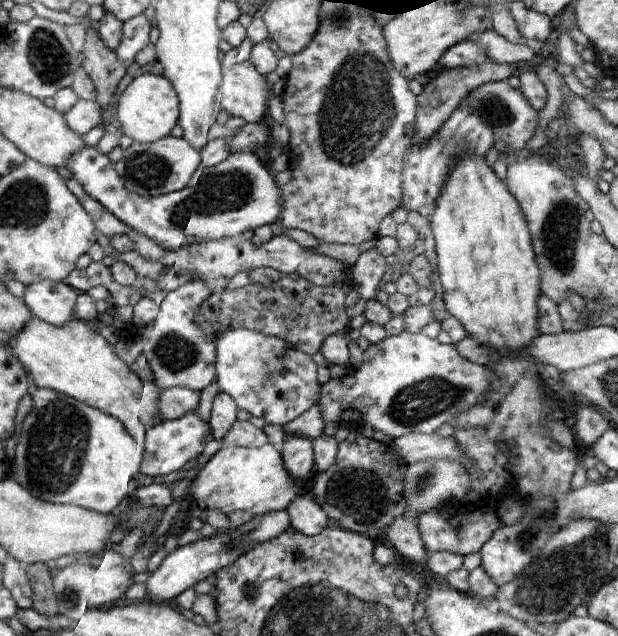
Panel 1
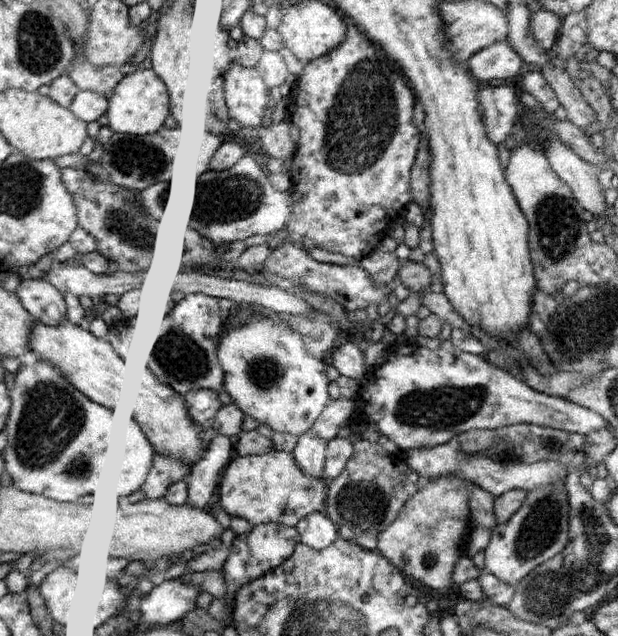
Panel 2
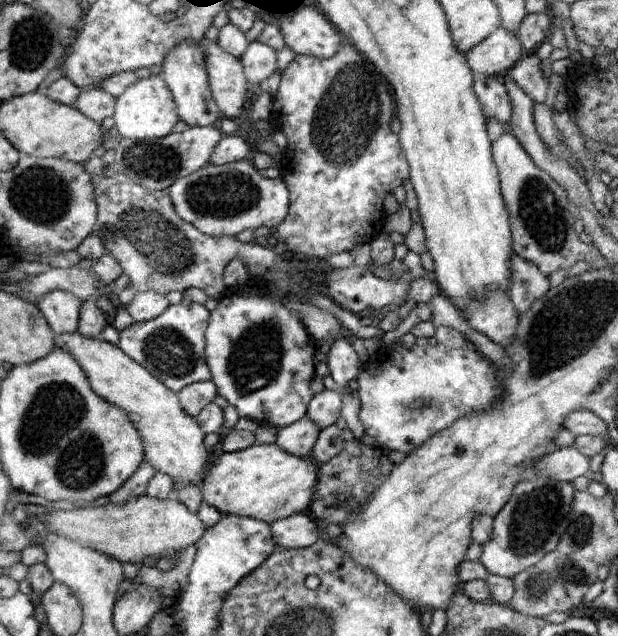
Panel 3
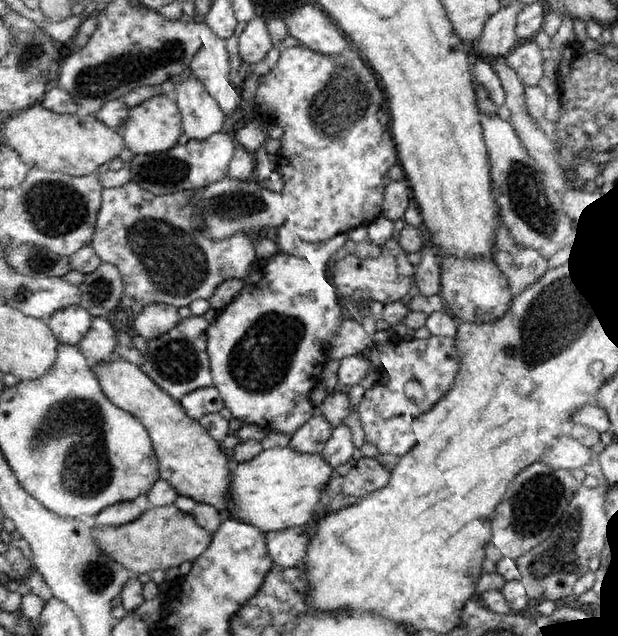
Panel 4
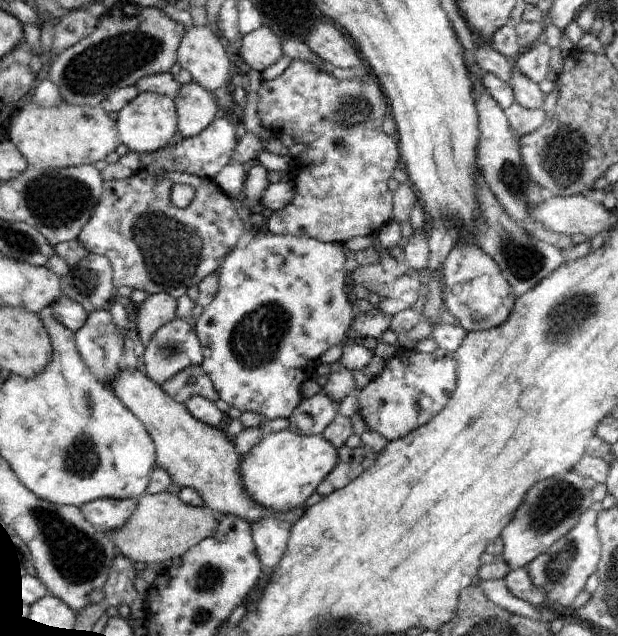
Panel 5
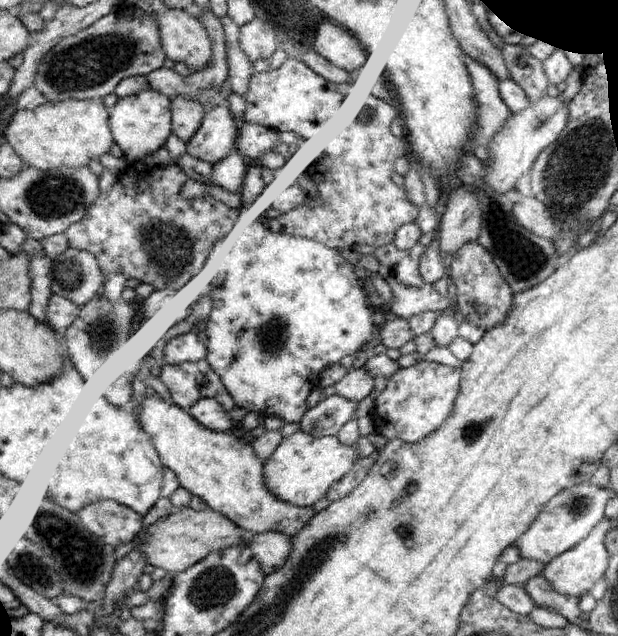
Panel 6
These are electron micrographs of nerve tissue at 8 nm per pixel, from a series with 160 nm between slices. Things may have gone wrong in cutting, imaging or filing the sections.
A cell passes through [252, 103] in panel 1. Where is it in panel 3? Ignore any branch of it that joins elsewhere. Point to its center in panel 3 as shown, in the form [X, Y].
[227, 77]

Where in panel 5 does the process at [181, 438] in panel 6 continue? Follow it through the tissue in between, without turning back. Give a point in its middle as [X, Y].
[199, 457]

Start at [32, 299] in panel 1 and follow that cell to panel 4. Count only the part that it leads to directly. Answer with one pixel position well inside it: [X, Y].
[71, 325]

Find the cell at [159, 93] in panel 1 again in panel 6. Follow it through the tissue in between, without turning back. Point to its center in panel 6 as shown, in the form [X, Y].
[141, 123]

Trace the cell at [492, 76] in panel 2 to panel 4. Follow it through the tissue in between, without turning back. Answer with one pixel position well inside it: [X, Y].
[499, 36]

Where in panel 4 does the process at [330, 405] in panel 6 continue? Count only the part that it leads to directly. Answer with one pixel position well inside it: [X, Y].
[312, 439]

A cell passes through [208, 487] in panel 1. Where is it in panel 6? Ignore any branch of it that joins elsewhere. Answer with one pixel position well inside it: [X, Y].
[303, 469]

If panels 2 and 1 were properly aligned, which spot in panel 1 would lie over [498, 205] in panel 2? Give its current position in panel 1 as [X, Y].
[494, 195]

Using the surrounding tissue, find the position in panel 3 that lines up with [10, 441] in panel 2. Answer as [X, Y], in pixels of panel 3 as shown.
[14, 442]

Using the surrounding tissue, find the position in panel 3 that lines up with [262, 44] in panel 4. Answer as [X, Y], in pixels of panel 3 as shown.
[268, 55]

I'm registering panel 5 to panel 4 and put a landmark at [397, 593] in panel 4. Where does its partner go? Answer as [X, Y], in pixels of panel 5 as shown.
[391, 582]

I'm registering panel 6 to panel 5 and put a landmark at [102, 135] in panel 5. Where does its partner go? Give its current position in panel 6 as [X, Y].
[93, 129]

